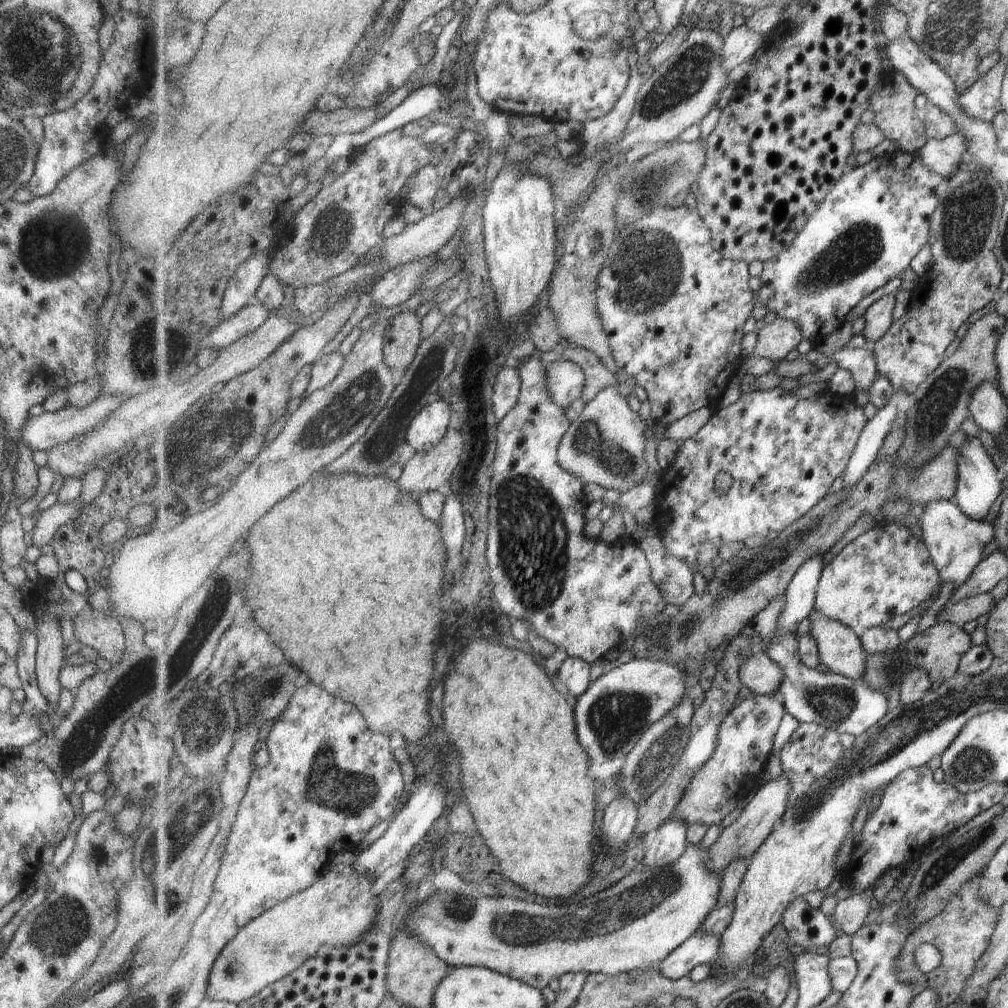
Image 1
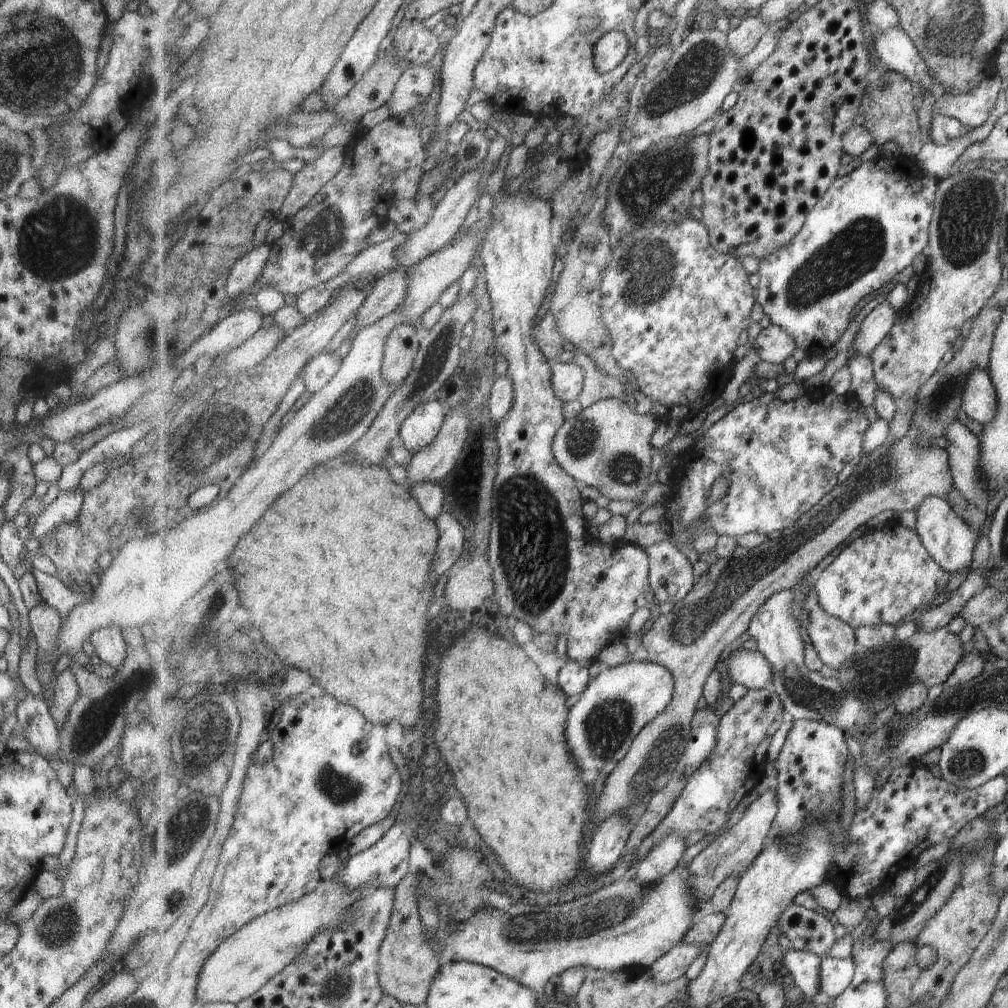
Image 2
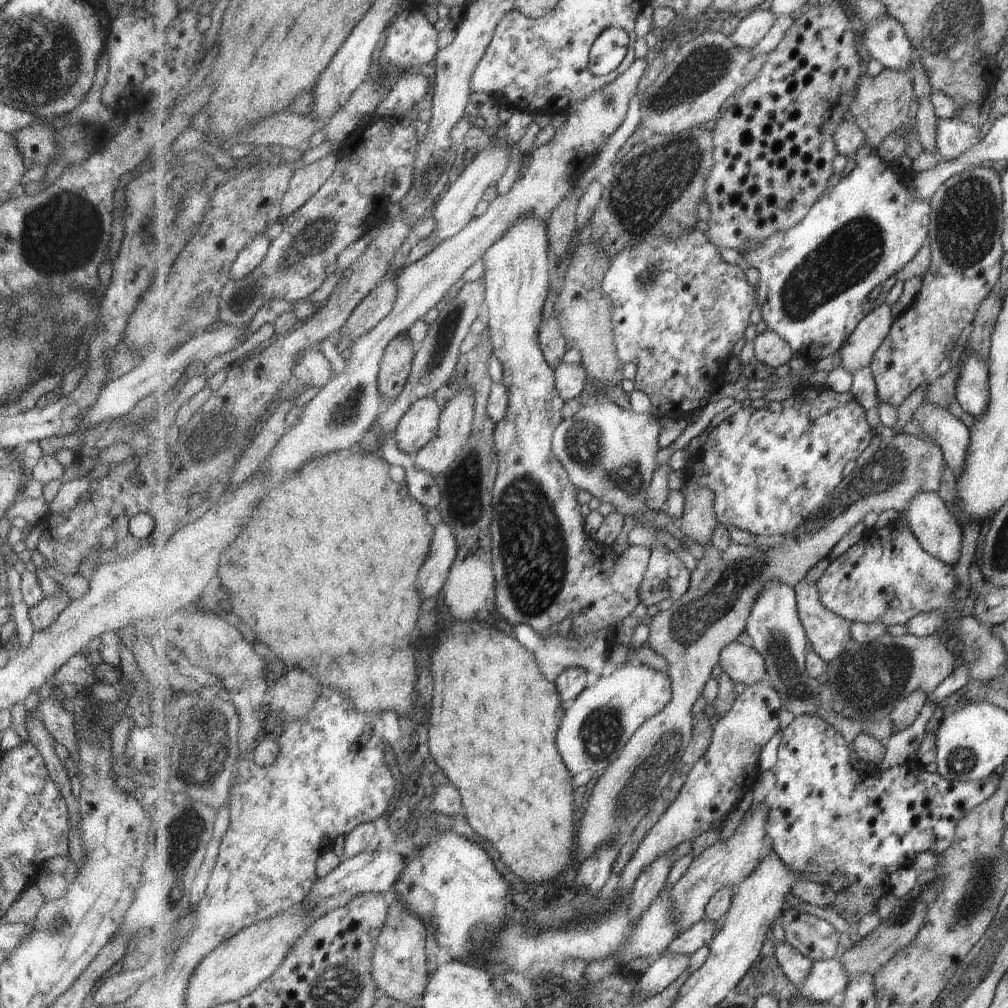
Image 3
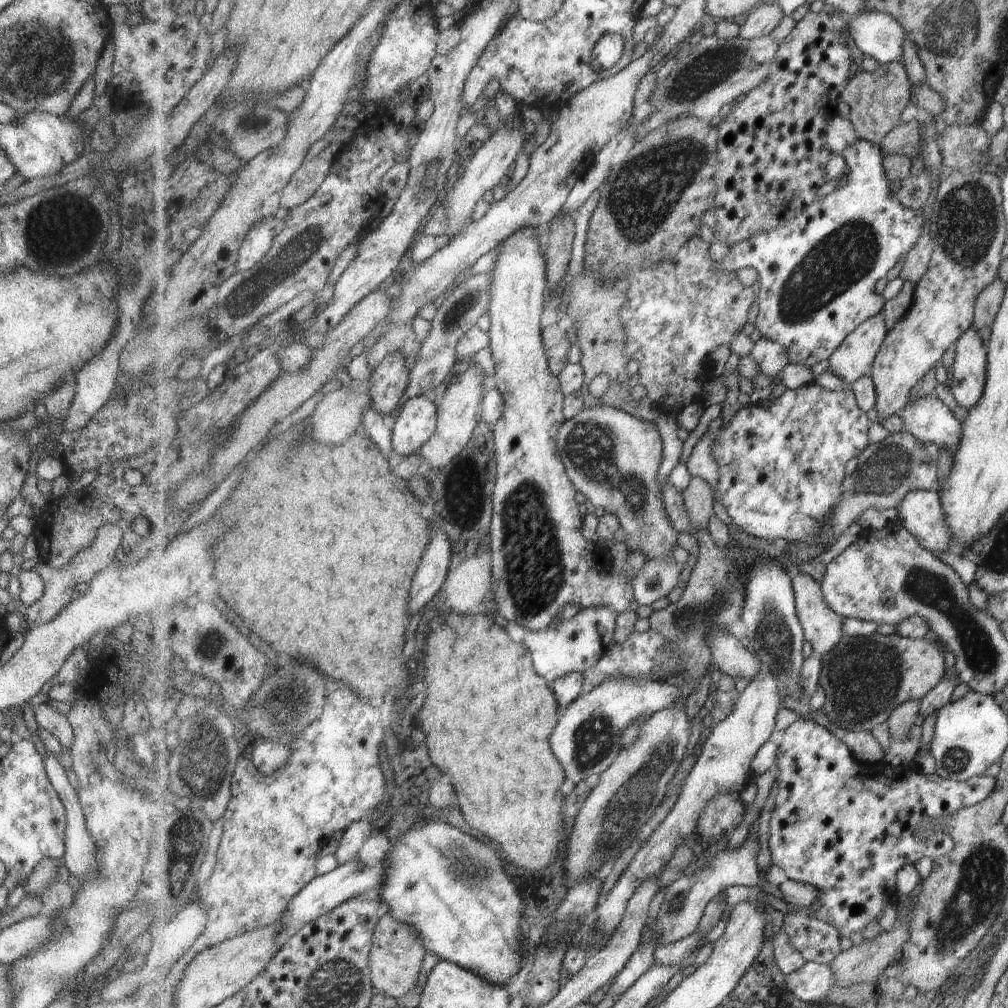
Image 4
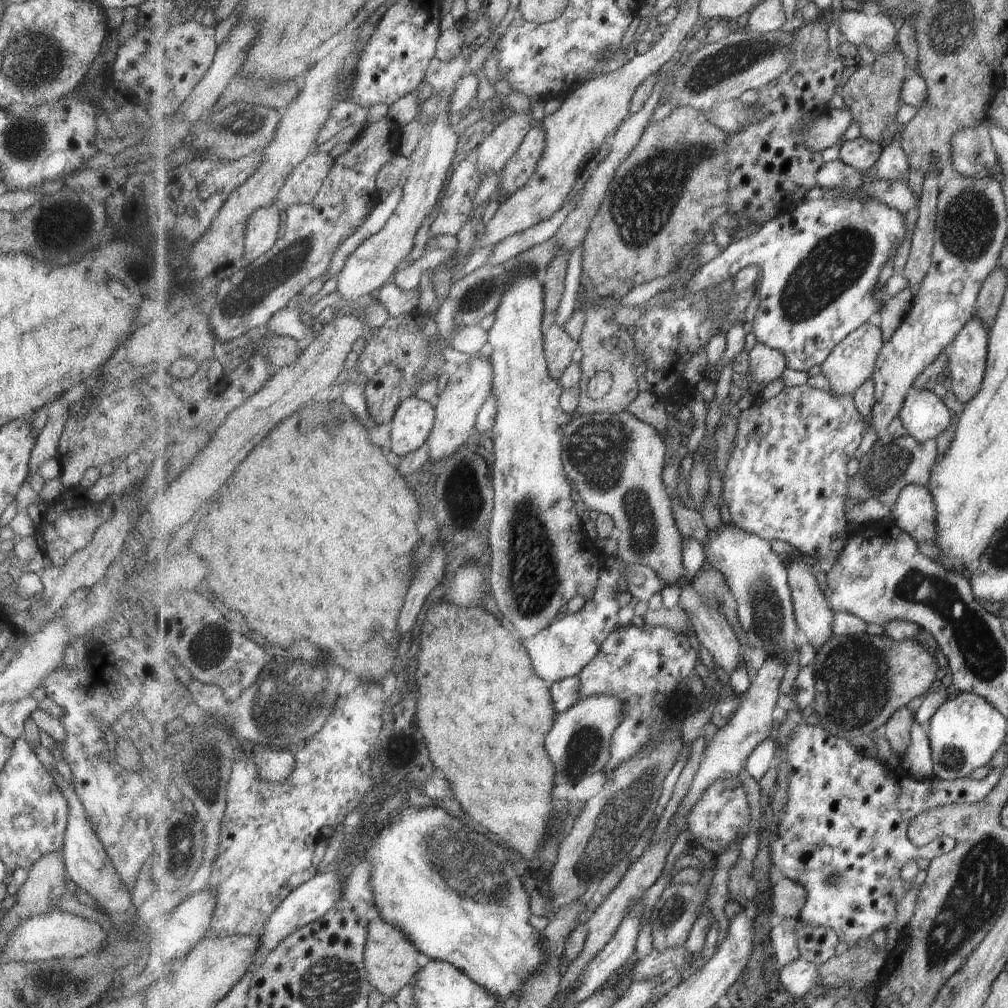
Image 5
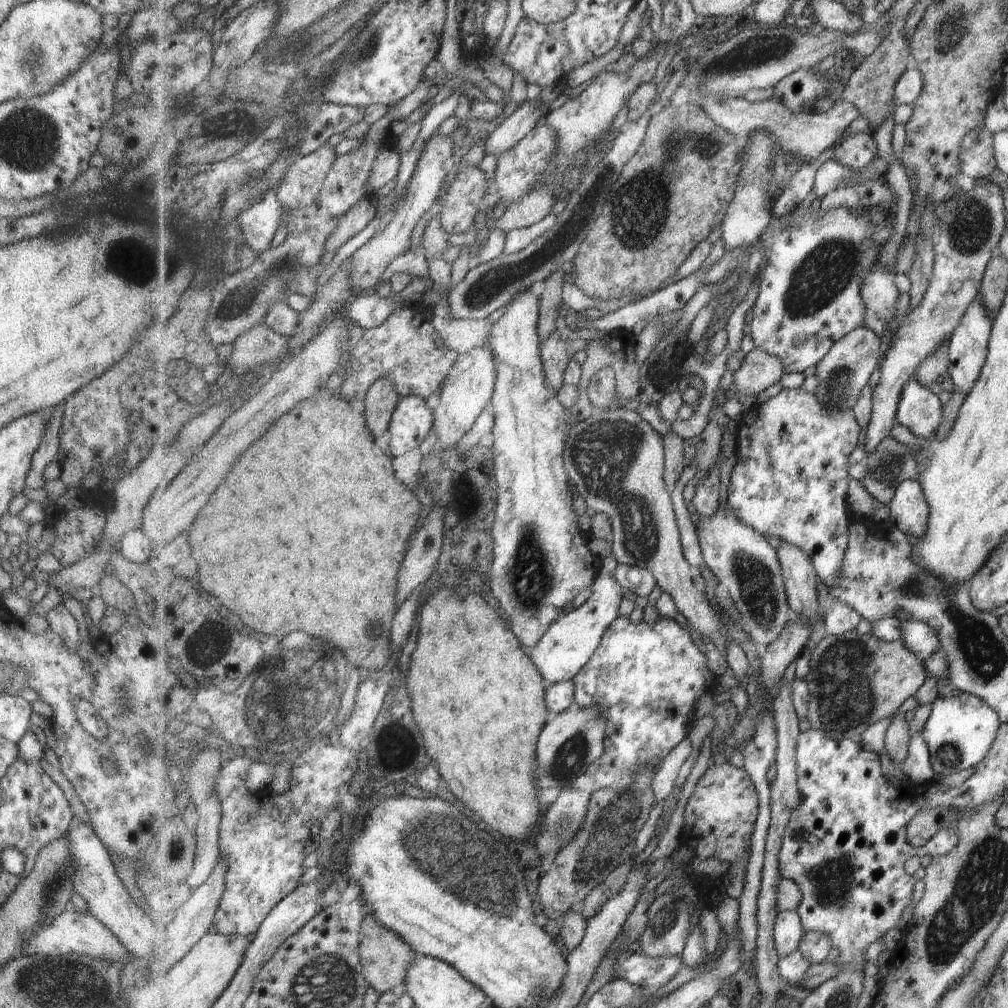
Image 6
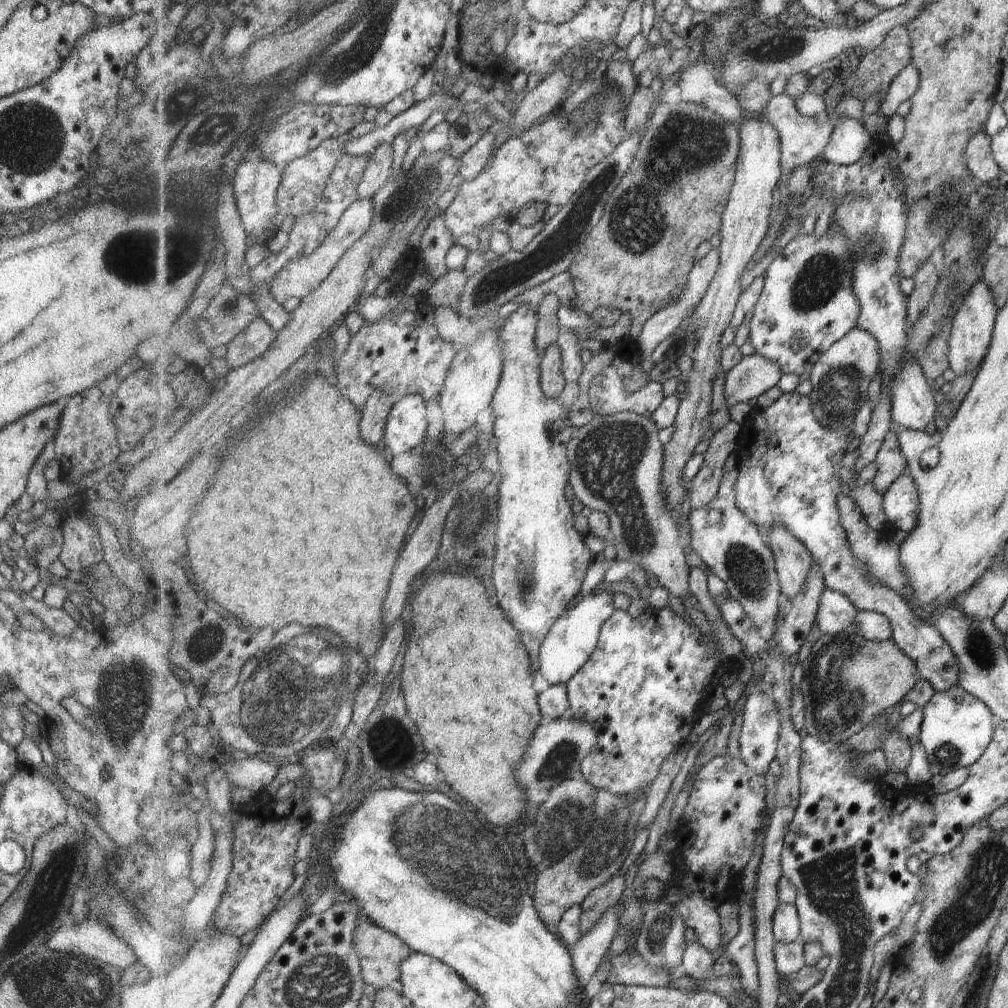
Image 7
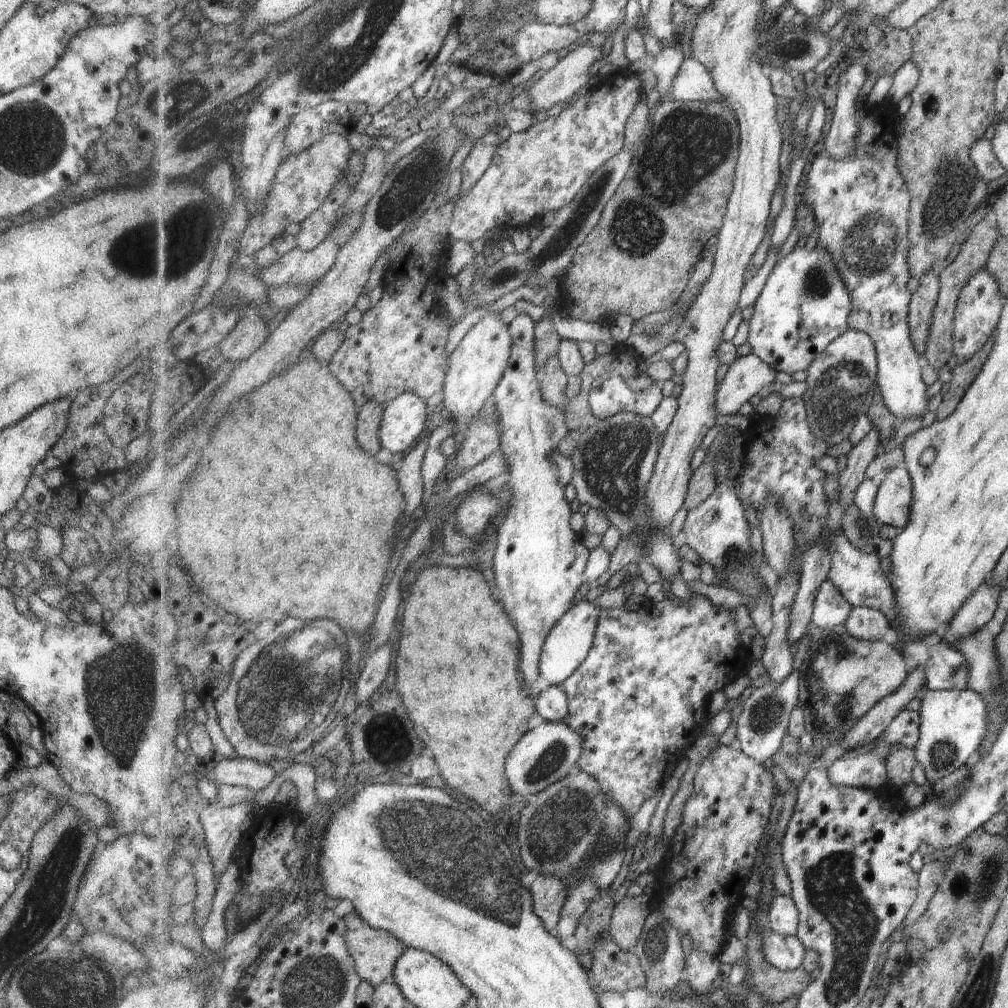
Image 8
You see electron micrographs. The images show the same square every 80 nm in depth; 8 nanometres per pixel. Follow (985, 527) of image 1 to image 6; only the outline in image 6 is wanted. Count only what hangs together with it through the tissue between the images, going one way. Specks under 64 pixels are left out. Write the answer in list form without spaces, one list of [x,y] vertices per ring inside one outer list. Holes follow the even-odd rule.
[[[907,479],[899,484],[888,508],[890,520],[905,534],[919,539],[926,533],[929,505],[918,480]]]

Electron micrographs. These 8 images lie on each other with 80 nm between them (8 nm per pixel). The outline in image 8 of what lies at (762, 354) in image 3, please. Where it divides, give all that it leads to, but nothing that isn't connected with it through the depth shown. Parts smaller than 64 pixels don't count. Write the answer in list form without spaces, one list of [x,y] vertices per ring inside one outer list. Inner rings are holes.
[[[755,354],[735,360],[718,384],[716,409],[719,414],[737,414],[755,394],[767,392],[767,387],[777,381],[776,374],[776,370]]]

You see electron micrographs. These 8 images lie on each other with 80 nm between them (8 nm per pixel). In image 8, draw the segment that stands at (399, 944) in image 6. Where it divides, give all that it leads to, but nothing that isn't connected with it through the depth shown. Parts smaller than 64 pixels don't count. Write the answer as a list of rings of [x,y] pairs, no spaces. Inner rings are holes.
[[[351,912],[343,917],[346,922],[346,945],[354,958],[356,969],[363,981],[370,982],[374,987],[393,979],[395,963],[404,953],[406,946],[390,932],[376,929],[365,922],[365,919]]]

